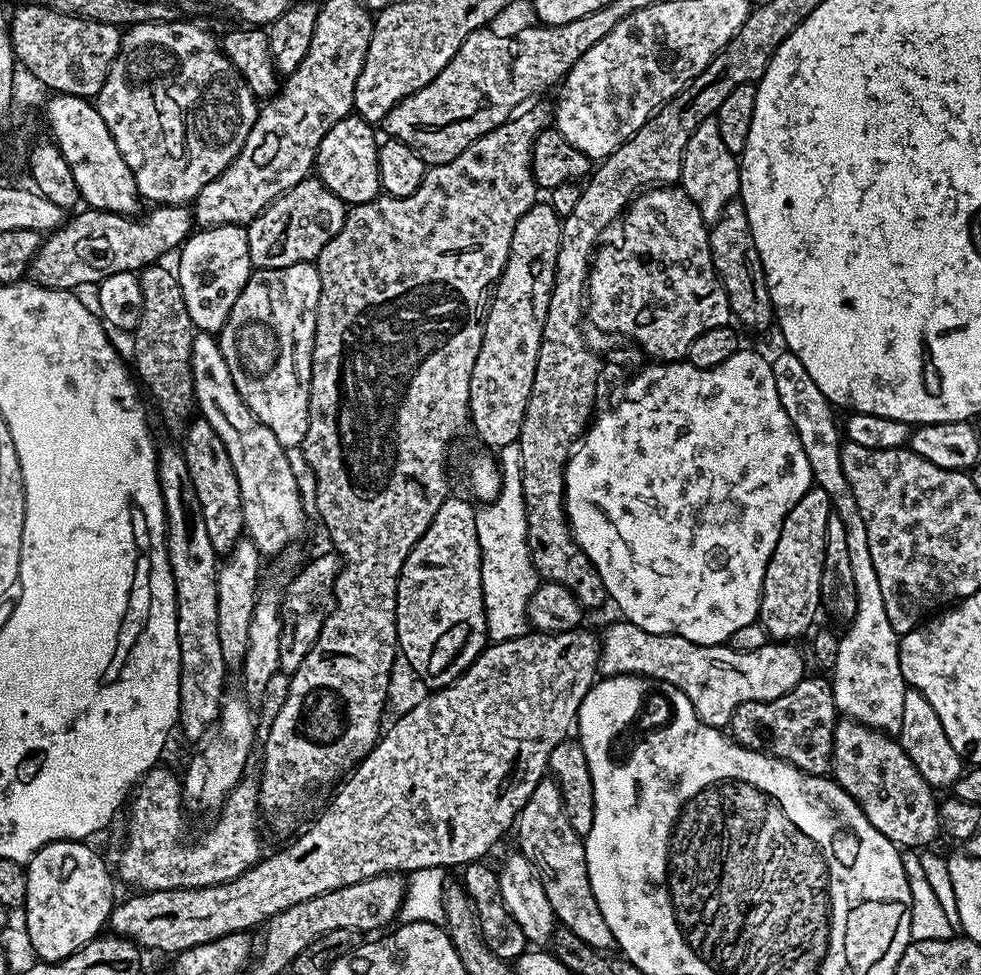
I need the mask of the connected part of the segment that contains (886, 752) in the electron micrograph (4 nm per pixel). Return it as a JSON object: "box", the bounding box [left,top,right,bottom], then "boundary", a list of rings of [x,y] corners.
{"box":[830,718,941,850],"boundary":[[[851,718],[837,719],[830,776],[854,798],[858,811],[866,814],[870,826],[878,834],[886,834],[901,849],[924,850],[927,844],[935,842],[936,835],[941,835],[940,806],[937,797],[932,797],[932,785],[918,774],[899,739],[889,733]]]}

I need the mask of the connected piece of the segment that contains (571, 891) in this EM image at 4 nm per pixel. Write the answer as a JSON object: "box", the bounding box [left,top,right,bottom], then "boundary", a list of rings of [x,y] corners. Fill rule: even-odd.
{"box":[514,778,616,952],"boundary":[[[545,778],[538,782],[538,786],[534,786],[534,794],[530,794],[526,806],[522,806],[514,825],[515,832],[520,839],[519,851],[524,853],[538,874],[557,921],[578,934],[582,942],[598,950],[607,952],[615,949],[616,939],[610,926],[606,926],[606,918],[602,918],[602,910],[598,910],[598,898],[594,898],[594,890],[590,886],[583,839],[576,833],[574,826],[570,826],[568,815],[564,813],[562,794],[555,780]]]}

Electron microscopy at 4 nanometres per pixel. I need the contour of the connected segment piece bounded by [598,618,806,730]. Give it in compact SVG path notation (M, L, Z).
M626 619L617 621L604 636L602 632L599 675L642 676L674 686L690 698L696 717L712 728L727 729L742 702L782 698L806 675L804 656L792 642L767 642L758 649L740 651L724 644L695 644L681 636L650 634Z

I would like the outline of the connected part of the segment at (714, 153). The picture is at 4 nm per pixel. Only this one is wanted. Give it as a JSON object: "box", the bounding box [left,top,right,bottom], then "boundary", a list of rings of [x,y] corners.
{"box":[679,118,740,222],"boundary":[[[715,118],[704,120],[690,134],[690,142],[686,142],[684,161],[680,167],[679,183],[684,192],[692,199],[694,206],[702,214],[706,222],[717,220],[726,210],[728,203],[737,199],[740,194],[740,166],[737,153],[726,150],[726,142],[722,142],[722,133],[718,131]]]}

